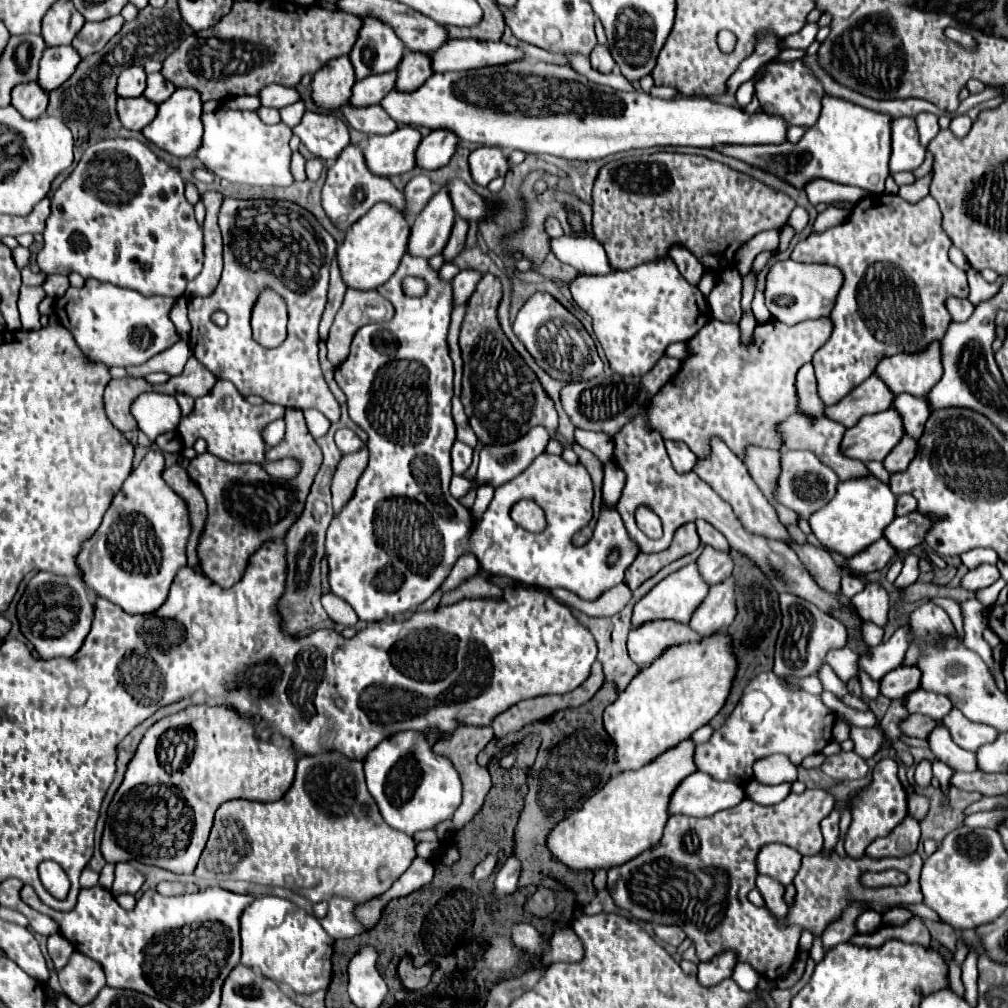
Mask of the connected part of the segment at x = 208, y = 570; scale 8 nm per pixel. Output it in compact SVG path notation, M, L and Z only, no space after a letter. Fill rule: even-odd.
M286 409L286 437L282 439L280 445L266 451L268 461L276 461L284 457L294 457L302 463L302 471L294 481L276 481L260 465L228 463L210 453L202 453L190 461L188 477L198 485L208 505L204 533L200 535L198 541L200 571L216 585L232 587L232 583L240 581L252 551L256 551L264 541L284 537L288 527L302 513L306 495L322 463L322 451L312 439L312 435L308 433L300 409ZM262 491L268 497L280 499L280 511L258 511L258 499L260 499L258 493L262 495Z

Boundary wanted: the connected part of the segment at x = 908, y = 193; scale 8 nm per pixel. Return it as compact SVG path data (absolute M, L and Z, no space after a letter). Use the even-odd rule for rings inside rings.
M928 173L926 177L918 179L918 181L916 181L916 183L912 183L912 185L902 185L902 187L900 187L900 191L898 191L898 195L900 195L904 201L916 203L916 201L920 201L922 197L926 197L926 195L928 195L930 181L932 181L932 175Z

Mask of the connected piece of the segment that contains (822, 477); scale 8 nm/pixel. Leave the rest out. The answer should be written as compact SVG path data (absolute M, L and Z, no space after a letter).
M786 451L782 453L782 463L780 463L780 479L776 483L776 501L784 507L790 507L792 511L796 511L802 517L810 517L810 513L818 511L820 507L824 507L836 493L836 485L838 485L838 477L836 473L822 465L818 461L818 457L810 451Z

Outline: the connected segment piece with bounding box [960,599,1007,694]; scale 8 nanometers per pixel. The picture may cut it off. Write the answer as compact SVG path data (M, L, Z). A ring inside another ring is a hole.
M966 599L966 601L960 601L960 611L962 611L962 617L964 617L964 645L968 649L976 651L988 663L988 667L992 669L992 675L996 679L998 689L1006 694L1006 682L1004 677L1002 677L1000 665L994 663L992 649L982 639L982 631L988 627L988 619L986 619L988 609L980 601L976 601L976 599Z

